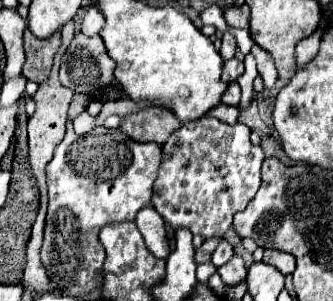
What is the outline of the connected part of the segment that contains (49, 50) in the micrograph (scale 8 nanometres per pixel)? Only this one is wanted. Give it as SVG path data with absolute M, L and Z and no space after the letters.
M29 29L23 33L25 41L25 65L23 65L23 75L29 81L43 83L49 77L53 57L61 45L61 33L55 31L49 39L37 39Z

